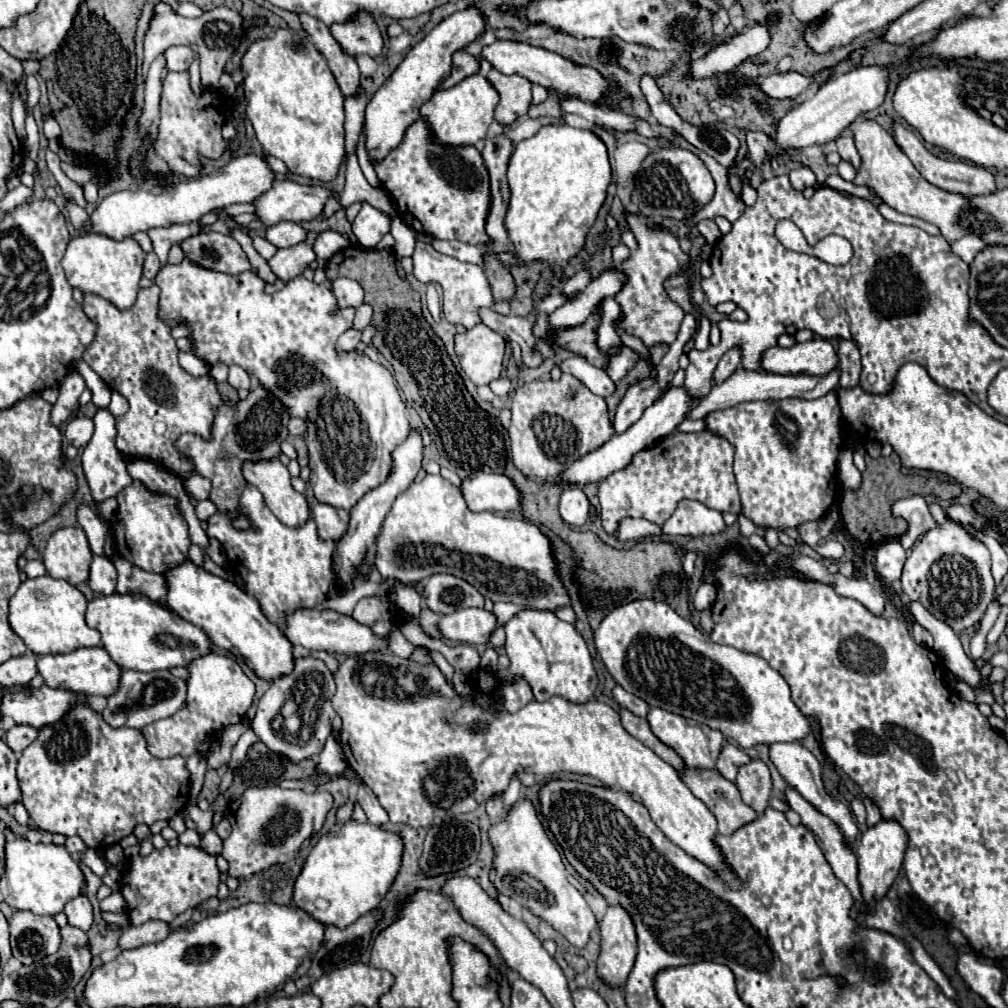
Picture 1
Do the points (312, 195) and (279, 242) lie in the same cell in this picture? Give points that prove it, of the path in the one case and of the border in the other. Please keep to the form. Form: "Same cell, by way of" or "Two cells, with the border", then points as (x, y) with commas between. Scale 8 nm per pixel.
Two cells, with the border (266, 227), (272, 227), (276, 224), (279, 224), (280, 222), (285, 221), (300, 223)

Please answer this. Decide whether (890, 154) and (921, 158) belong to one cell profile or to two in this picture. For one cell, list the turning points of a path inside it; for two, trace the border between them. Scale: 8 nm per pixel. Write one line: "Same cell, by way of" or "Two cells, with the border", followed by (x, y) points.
Two cells, with the border (893, 133), (896, 144), (900, 146), (902, 152), (910, 158), (916, 170), (930, 184), (937, 186), (940, 190), (963, 194), (969, 197)

